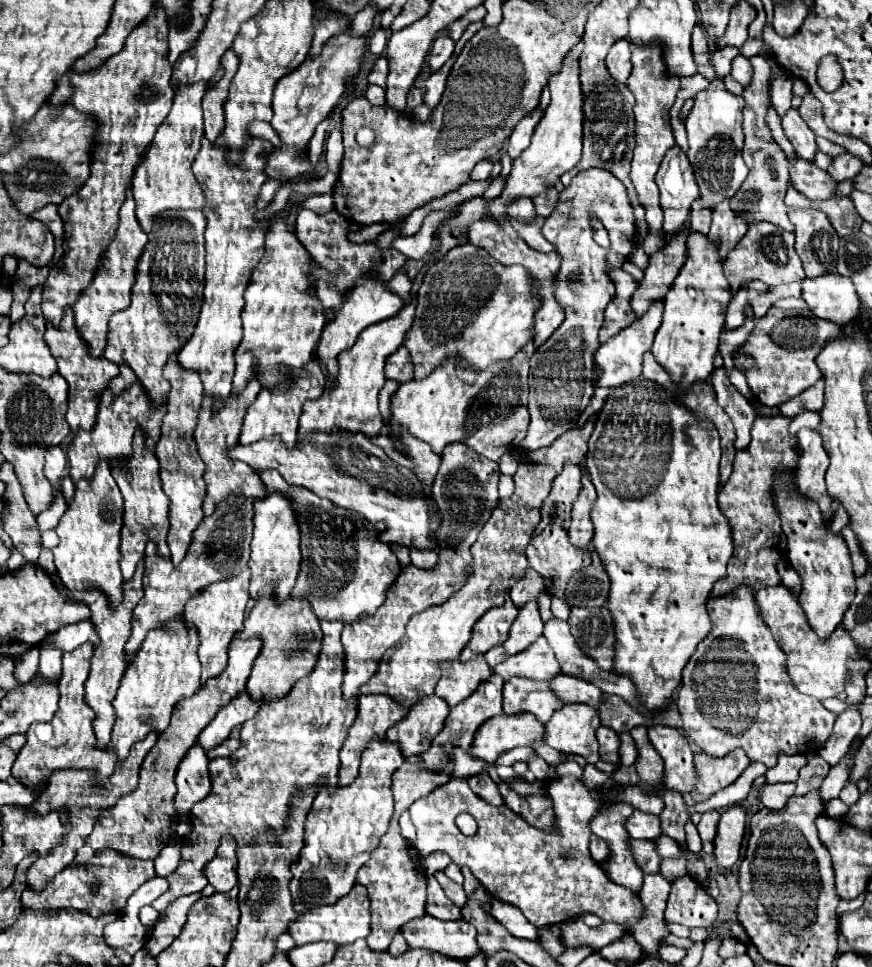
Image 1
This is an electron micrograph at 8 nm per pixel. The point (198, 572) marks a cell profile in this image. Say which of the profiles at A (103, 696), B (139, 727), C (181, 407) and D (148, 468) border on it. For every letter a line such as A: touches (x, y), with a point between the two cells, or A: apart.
A: touches (133, 609)
B: touches (149, 631)
C: touches (188, 546)
D: touches (156, 550)

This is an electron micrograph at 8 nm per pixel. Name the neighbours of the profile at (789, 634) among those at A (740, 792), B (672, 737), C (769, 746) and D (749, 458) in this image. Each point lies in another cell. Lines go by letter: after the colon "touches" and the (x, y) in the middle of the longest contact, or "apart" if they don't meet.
A: apart
B: apart
C: touches (782, 651)
D: touches (768, 586)

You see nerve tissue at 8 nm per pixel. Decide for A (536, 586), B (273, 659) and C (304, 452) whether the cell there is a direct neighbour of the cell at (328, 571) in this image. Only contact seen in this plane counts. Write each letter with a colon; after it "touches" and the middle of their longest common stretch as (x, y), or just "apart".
A: apart
B: touches (301, 595)
C: touches (312, 492)

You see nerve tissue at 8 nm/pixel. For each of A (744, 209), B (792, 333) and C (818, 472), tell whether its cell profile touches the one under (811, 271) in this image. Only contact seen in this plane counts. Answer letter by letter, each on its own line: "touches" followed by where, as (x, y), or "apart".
A: touches (791, 222)
B: apart
C: apart

